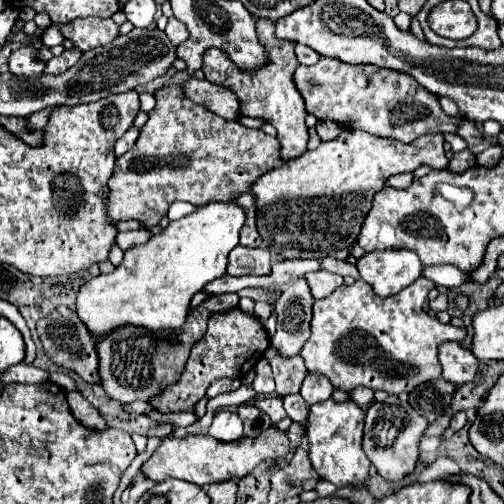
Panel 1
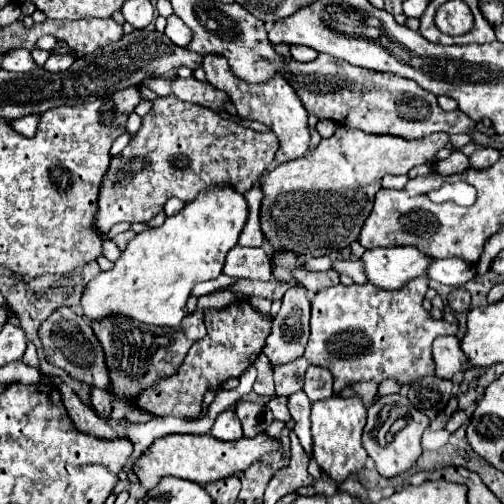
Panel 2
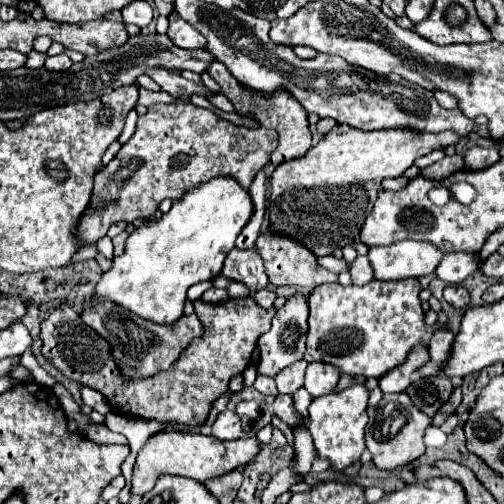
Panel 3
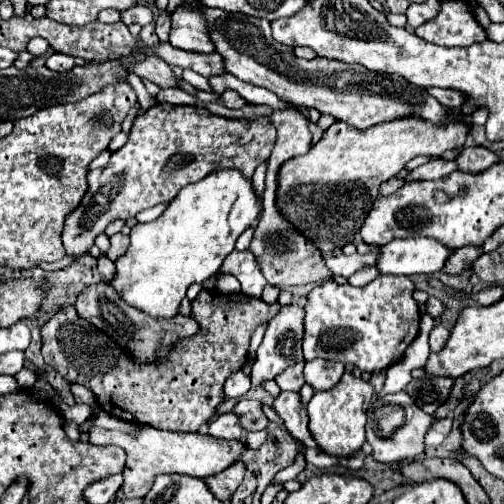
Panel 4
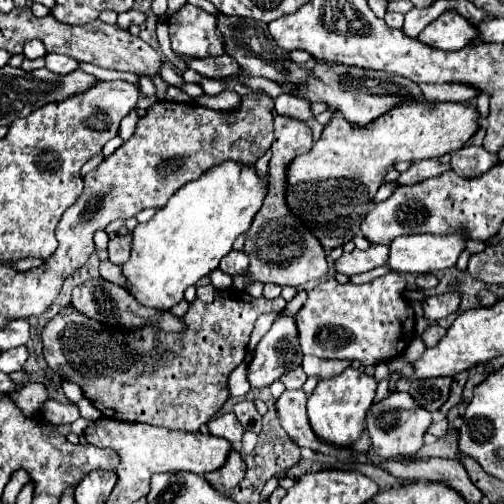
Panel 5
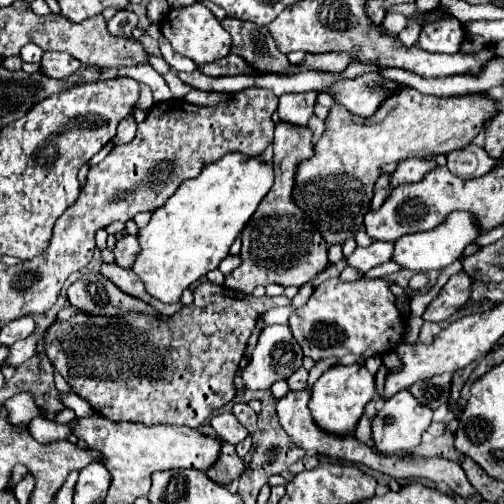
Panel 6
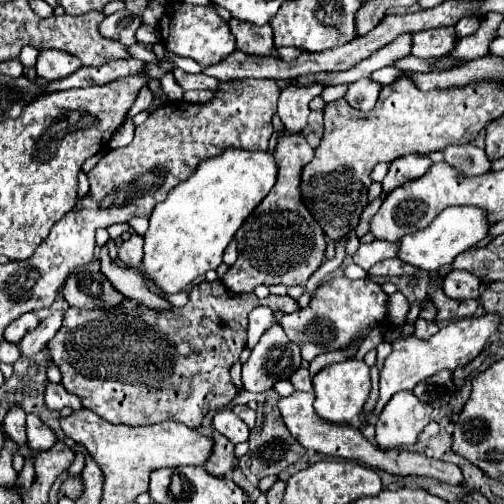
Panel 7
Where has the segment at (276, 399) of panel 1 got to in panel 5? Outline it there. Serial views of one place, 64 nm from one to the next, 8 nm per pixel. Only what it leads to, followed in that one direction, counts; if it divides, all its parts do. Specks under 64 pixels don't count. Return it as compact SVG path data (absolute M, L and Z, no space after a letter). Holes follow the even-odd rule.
M286 390L276 400L278 418L282 422L282 428L288 432L288 436L302 448L310 448L314 452L332 454L336 458L352 458L354 454L350 450L340 452L338 448L328 448L328 444L320 444L316 436L312 436L312 428L308 424L306 416L306 394L302 390Z

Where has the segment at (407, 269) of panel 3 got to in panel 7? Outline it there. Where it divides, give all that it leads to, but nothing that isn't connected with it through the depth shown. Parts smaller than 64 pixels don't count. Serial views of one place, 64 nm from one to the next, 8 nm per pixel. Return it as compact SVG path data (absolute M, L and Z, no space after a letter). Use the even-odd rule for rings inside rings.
M456 206L456 208L446 208L442 216L438 216L428 228L408 234L400 240L398 246L398 258L406 264L412 264L422 270L438 270L444 264L452 264L458 254L474 246L476 242L484 240L488 234L490 224L486 222L486 212L480 208L472 206Z

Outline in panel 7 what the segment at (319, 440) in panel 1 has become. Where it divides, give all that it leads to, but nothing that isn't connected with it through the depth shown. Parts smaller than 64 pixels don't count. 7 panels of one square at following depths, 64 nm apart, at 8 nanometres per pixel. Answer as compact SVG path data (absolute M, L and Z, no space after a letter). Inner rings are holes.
M344 360L340 364L330 364L324 370L320 370L314 376L314 410L322 420L328 420L330 424L352 424L358 414L362 412L368 394L370 394L370 368L366 362L358 360Z

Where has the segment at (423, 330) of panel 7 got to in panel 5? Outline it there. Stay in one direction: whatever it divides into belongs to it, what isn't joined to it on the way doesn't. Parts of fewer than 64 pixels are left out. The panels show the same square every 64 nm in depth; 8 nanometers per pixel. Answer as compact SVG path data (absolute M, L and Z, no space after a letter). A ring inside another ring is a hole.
M430 324L430 326L424 330L424 334L422 334L426 346L430 346L430 348L436 346L444 336L446 336L446 328L442 328L442 326L438 326L438 324Z

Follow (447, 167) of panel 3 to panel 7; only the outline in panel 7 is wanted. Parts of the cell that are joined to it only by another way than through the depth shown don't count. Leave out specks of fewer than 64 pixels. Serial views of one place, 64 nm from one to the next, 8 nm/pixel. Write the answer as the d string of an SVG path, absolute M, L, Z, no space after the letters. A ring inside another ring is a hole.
M402 156L400 160L394 160L390 164L386 178L382 180L382 192L388 194L394 188L398 188L410 180L424 176L430 166L432 166L432 162L428 156Z

